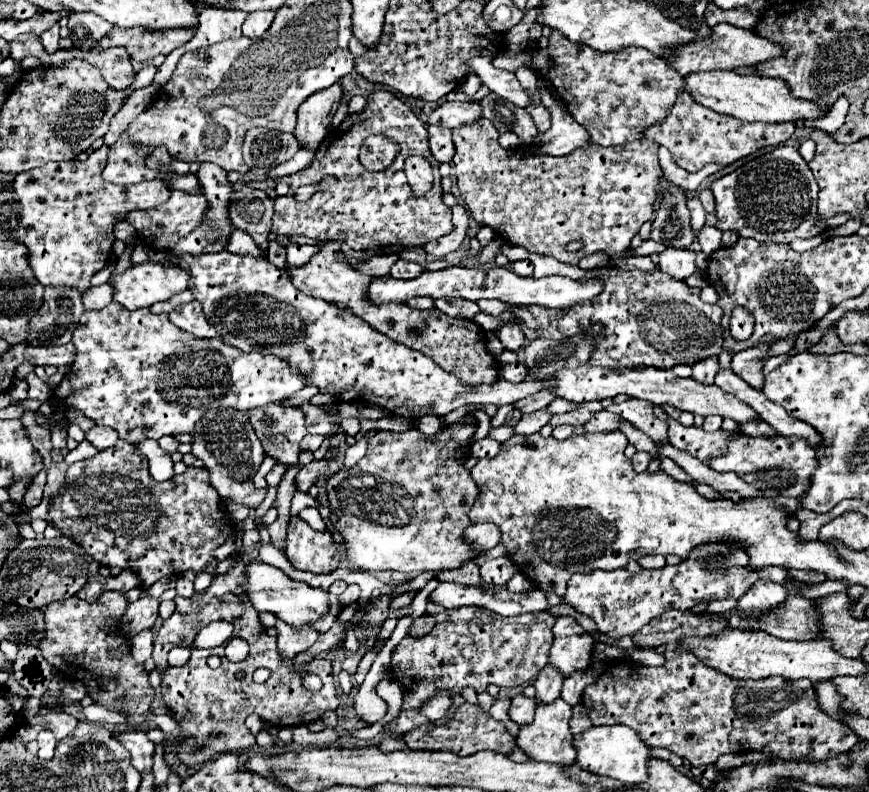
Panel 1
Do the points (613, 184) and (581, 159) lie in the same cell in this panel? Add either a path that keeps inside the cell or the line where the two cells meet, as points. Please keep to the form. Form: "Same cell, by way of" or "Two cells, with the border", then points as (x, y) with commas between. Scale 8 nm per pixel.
Same cell, by way of (608, 186)

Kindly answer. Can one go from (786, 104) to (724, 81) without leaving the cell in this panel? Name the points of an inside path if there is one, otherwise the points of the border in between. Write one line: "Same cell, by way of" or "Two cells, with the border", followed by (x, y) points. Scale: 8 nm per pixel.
Same cell, by way of (755, 93)

